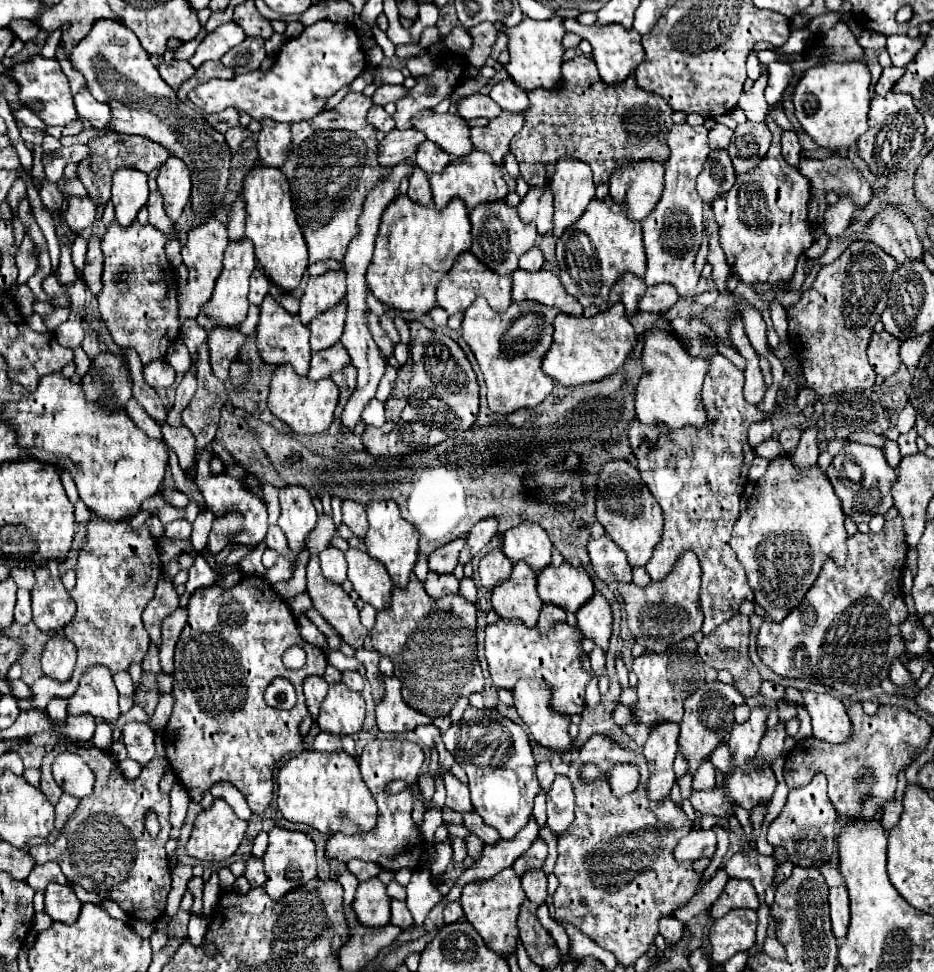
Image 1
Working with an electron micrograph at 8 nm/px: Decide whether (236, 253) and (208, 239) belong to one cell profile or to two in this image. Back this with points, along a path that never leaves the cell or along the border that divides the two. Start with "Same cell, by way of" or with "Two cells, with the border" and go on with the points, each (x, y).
Two cells, with the border (200, 312), (202, 305), (206, 304), (209, 298), (211, 298), (216, 279), (223, 271), (222, 261), (230, 241)

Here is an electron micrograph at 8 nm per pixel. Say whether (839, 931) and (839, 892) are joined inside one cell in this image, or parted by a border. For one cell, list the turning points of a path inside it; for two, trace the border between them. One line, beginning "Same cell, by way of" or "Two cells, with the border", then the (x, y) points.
Same cell, by way of (842, 911)

